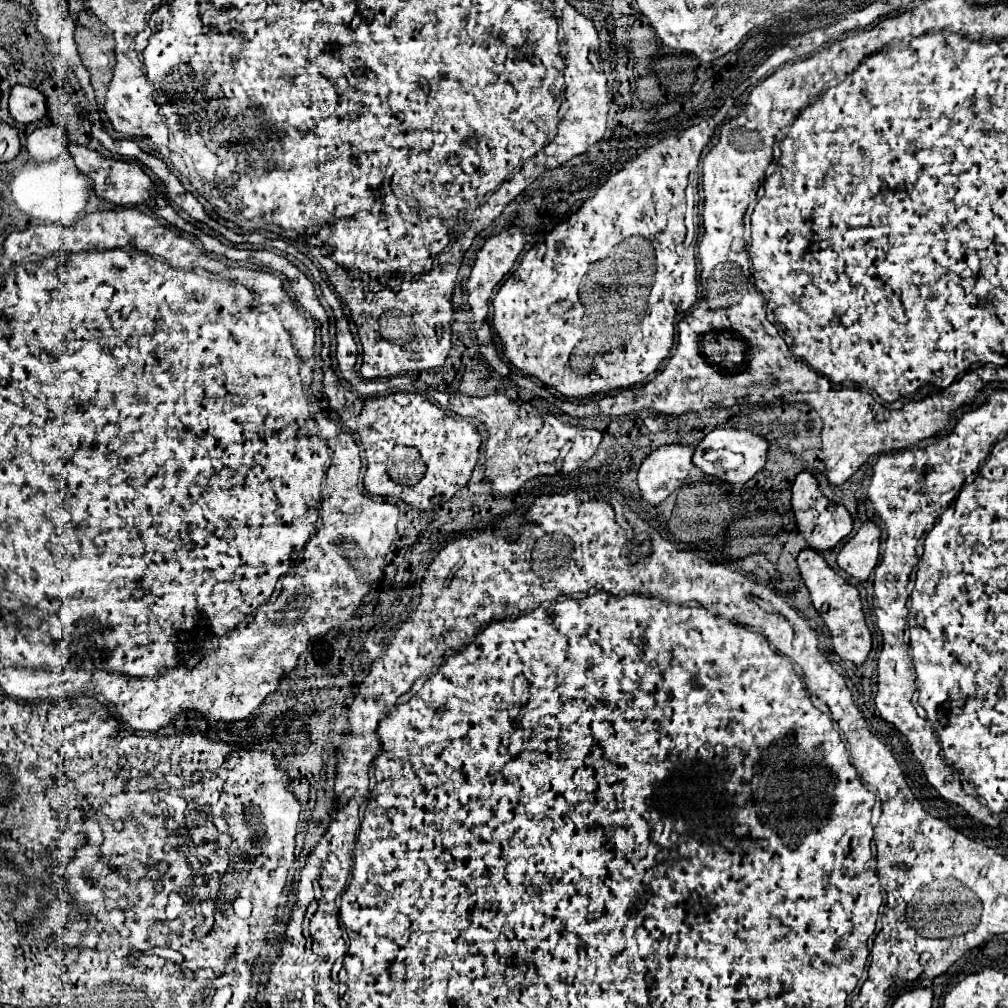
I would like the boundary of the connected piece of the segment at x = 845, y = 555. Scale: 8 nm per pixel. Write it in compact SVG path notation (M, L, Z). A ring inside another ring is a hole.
M864 523L858 533L848 539L838 553L838 567L858 581L866 581L878 563L880 531L872 523Z

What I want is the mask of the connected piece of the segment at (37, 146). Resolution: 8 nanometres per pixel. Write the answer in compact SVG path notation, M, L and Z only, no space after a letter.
M58 125L38 127L28 135L26 149L34 161L56 159L68 147L68 137Z

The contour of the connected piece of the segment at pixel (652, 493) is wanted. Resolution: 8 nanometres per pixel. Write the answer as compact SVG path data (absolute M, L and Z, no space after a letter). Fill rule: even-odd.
M664 445L652 451L638 469L638 489L648 505L660 505L674 493L692 469L692 447Z

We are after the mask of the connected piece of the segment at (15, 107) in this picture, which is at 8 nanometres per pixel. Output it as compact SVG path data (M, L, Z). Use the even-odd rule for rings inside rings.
M14 85L8 109L10 109L10 115L14 117L14 121L18 125L36 123L46 115L46 99L34 87Z

